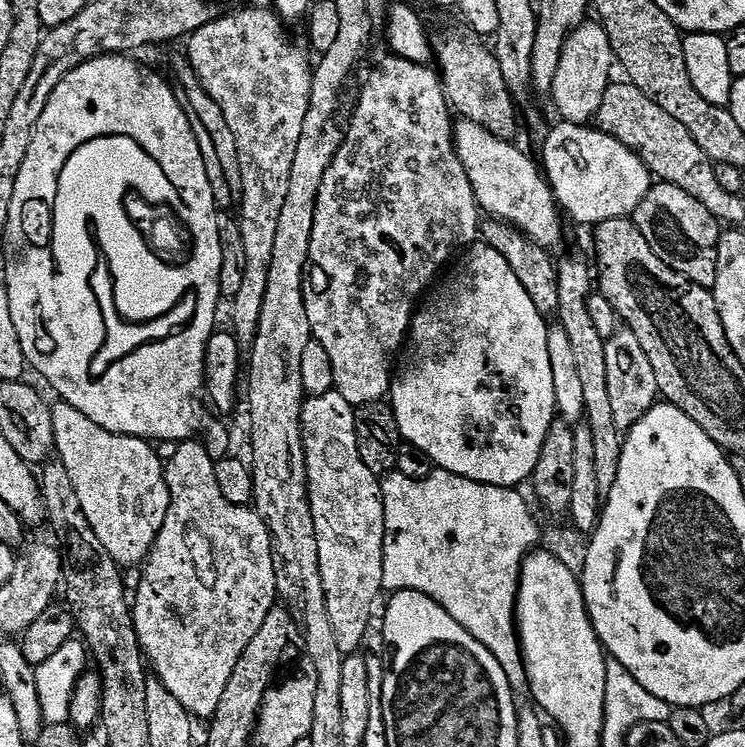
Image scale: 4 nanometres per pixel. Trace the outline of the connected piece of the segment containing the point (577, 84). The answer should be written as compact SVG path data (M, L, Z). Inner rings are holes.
M599 22L580 24L570 34L562 52L562 62L558 64L558 74L552 83L551 97L556 98L556 108L569 124L587 125L588 120L599 113L602 98L609 84L613 83L612 68L616 64L616 55L612 53L610 38L604 25Z

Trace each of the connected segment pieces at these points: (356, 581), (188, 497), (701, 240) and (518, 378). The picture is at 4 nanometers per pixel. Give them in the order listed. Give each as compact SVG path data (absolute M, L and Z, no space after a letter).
M335 390L305 399L302 410L302 430L304 431L304 453L306 454L306 470L308 471L308 501L314 518L314 530L318 538L318 566L322 574L322 586L326 594L326 610L330 610L330 626L334 626L334 638L338 641L338 650L350 656L361 651L364 639L368 636L368 627L372 624L372 607L376 604L380 592L385 591L384 586L384 539L386 538L386 514L384 513L384 494L382 484L378 477L362 462L362 454L358 454L358 434L356 433L356 408L342 394Z
M199 439L186 440L178 443L178 454L174 454L174 458L166 461L164 477L166 478L166 486L170 490L170 510L166 514L166 522L162 522L162 530L154 542L152 552L143 565L142 571L144 573L140 576L140 585L137 586L136 592L134 588L134 603L132 604L132 617L138 634L140 649L144 651L155 679L161 680L166 686L166 690L170 690L170 694L174 694L174 698L178 698L178 702L182 702L184 709L191 712L196 718L215 716L218 706L226 694L226 686L230 686L230 678L234 674L242 654L250 646L250 642L258 634L258 630L262 630L262 622L266 622L270 610L277 607L278 604L272 535L268 533L266 522L255 510L251 507L235 505L226 500L225 495L218 488L217 475L215 474L217 461L211 455L213 456L213 453Z
M653 183L646 198L636 208L634 222L662 262L698 286L709 290L715 286L722 225L702 202L698 202L698 198L690 198L686 190L678 190L673 184Z
M480 242L468 254L464 265L457 270L456 276L450 277L444 285L441 283L417 307L416 315L412 317L412 327L408 329L406 347L402 352L404 365L401 368L399 365L392 381L390 403L398 418L398 430L401 437L418 450L422 450L422 454L431 458L433 465L439 471L458 474L462 478L470 478L474 482L482 482L490 486L519 489L523 480L524 483L531 481L535 474L542 448L546 446L546 436L550 434L552 424L556 423L558 419L554 392L554 370L550 362L550 346L548 345L550 324L549 321L544 321L547 320L545 313L540 312L538 306L534 306L534 302L530 302L530 294L526 294L522 282L518 282L518 274L514 274L514 270L510 270L510 262L506 262L506 258L502 258L502 254L498 254L498 250L494 250L489 244Z

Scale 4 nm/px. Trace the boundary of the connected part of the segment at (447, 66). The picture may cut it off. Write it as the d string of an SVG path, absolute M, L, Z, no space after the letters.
M463 31L446 32L433 41L434 58L449 105L457 115L478 122L495 137L515 141L518 132L518 104L506 86L506 78L503 77L496 53L474 32Z

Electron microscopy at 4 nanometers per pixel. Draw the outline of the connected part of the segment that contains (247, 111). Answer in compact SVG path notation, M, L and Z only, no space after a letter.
M271 7L265 8L244 8L241 12L222 14L214 22L202 26L193 36L187 37L188 44L187 59L192 63L192 68L198 74L204 89L218 106L222 106L222 114L226 114L226 122L230 122L230 130L234 130L234 138L238 138L238 162L240 163L240 173L242 174L242 186L239 191L244 195L244 201L239 201L240 206L239 223L242 232L242 243L246 250L246 272L243 275L242 287L240 287L236 297L230 300L232 306L232 328L236 331L236 340L244 347L244 350L251 349L258 334L258 318L262 318L262 302L266 298L266 278L270 274L270 262L274 254L274 238L278 234L278 217L282 215L282 205L286 203L286 193L290 191L290 170L294 166L294 154L298 150L298 142L302 138L302 122L306 122L306 110L310 106L310 92L312 90L312 73L314 71L313 61L308 61L310 52L303 43L288 44L288 29L286 24L276 14Z

